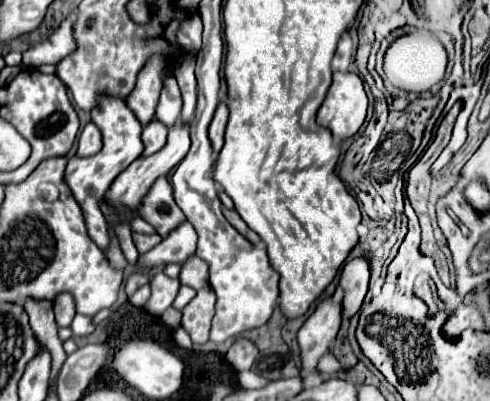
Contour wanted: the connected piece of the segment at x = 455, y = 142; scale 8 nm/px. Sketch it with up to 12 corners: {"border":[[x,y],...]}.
{"border":[[464,104],[462,114],[454,124],[448,146],[430,166],[430,176],[450,162],[466,140],[466,122],[472,112],[472,104]]}

